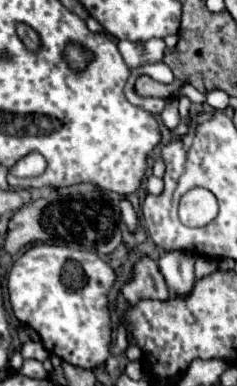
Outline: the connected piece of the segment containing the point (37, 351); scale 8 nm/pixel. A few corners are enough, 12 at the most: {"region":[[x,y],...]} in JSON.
{"region":[[38,341],[22,345],[24,359],[48,359],[46,347]]}

